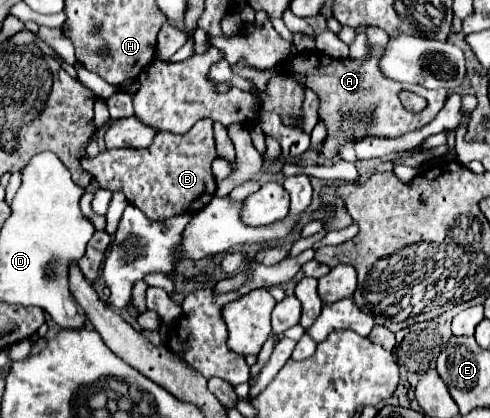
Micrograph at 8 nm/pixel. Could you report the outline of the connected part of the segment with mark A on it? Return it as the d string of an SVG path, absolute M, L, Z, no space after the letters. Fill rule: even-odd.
M367 28L365 34L367 34L367 42L369 42L369 54L365 60L329 58L329 56L321 54L319 50L311 50L311 52L295 54L293 60L289 60L285 64L277 64L263 72L259 72L257 68L251 68L247 62L233 64L231 70L233 70L233 74L237 74L241 78L251 80L259 88L259 92L267 90L267 82L275 74L285 74L285 76L297 80L305 90L311 88L319 96L319 120L327 128L327 138L317 148L317 152L319 152L319 156L333 160L339 156L345 142L357 142L357 140L363 140L369 136L397 138L397 136L403 136L405 132L423 128L437 116L437 112L443 108L443 104L447 100L447 92L441 92L441 90L433 90L433 94L429 94L427 90L417 88L417 86L405 86L405 84L397 84L393 80L385 80L385 76L381 76L381 72L377 72L377 56L381 56L381 48L385 48L385 40L389 40L389 36L385 32L381 32L381 28ZM403 90L413 90L417 94L425 94L425 98L429 100L427 110L421 114L407 112L399 102L399 92L403 92Z

